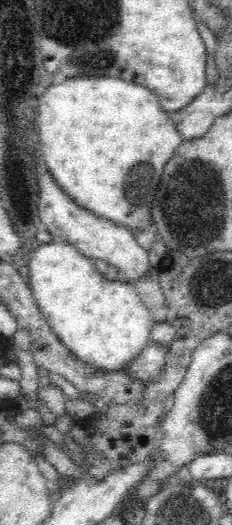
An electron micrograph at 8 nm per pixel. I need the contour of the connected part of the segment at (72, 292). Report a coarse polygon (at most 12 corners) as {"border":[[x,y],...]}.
{"border":[[54,239],[31,294],[84,371],[130,369],[153,327],[135,286]]}

